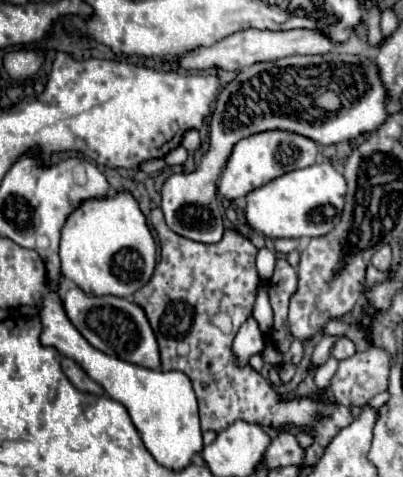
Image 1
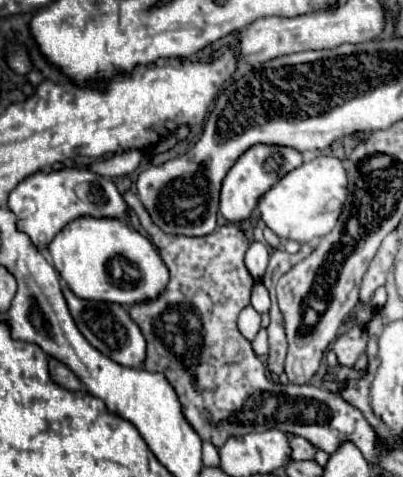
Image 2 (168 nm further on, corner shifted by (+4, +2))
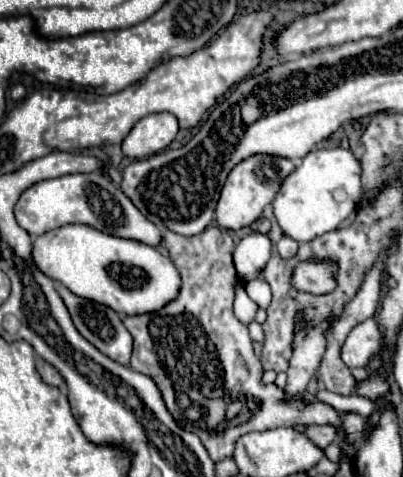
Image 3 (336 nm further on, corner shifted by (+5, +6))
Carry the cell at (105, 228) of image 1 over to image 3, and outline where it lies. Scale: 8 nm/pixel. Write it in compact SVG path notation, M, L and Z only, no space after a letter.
M69 224L37 236L33 240L31 256L45 276L61 282L73 294L105 304L127 316L163 308L163 304L175 300L181 288L177 268L157 248L117 238L83 224Z

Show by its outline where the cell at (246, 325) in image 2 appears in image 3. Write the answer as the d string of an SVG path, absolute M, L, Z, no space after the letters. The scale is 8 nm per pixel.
M239 282L239 284L235 286L235 316L237 316L243 324L249 324L249 322L255 318L255 312L257 312L257 304L247 296L245 286Z

